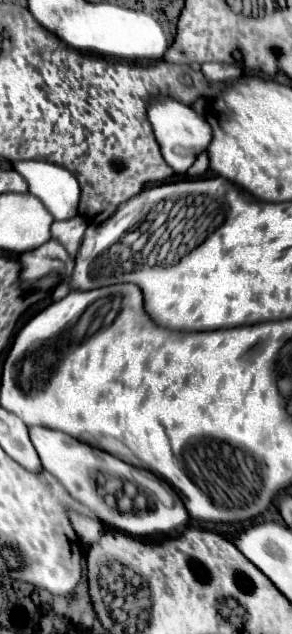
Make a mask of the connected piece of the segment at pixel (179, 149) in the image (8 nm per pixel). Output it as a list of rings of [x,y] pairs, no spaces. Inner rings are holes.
[[[172,98],[152,102],[148,106],[148,120],[154,128],[154,134],[156,134],[156,140],[160,144],[166,164],[172,166],[176,174],[186,174],[186,170],[194,164],[198,154],[204,152],[212,140],[212,130],[208,122],[202,116],[198,116],[190,106],[184,106]]]

